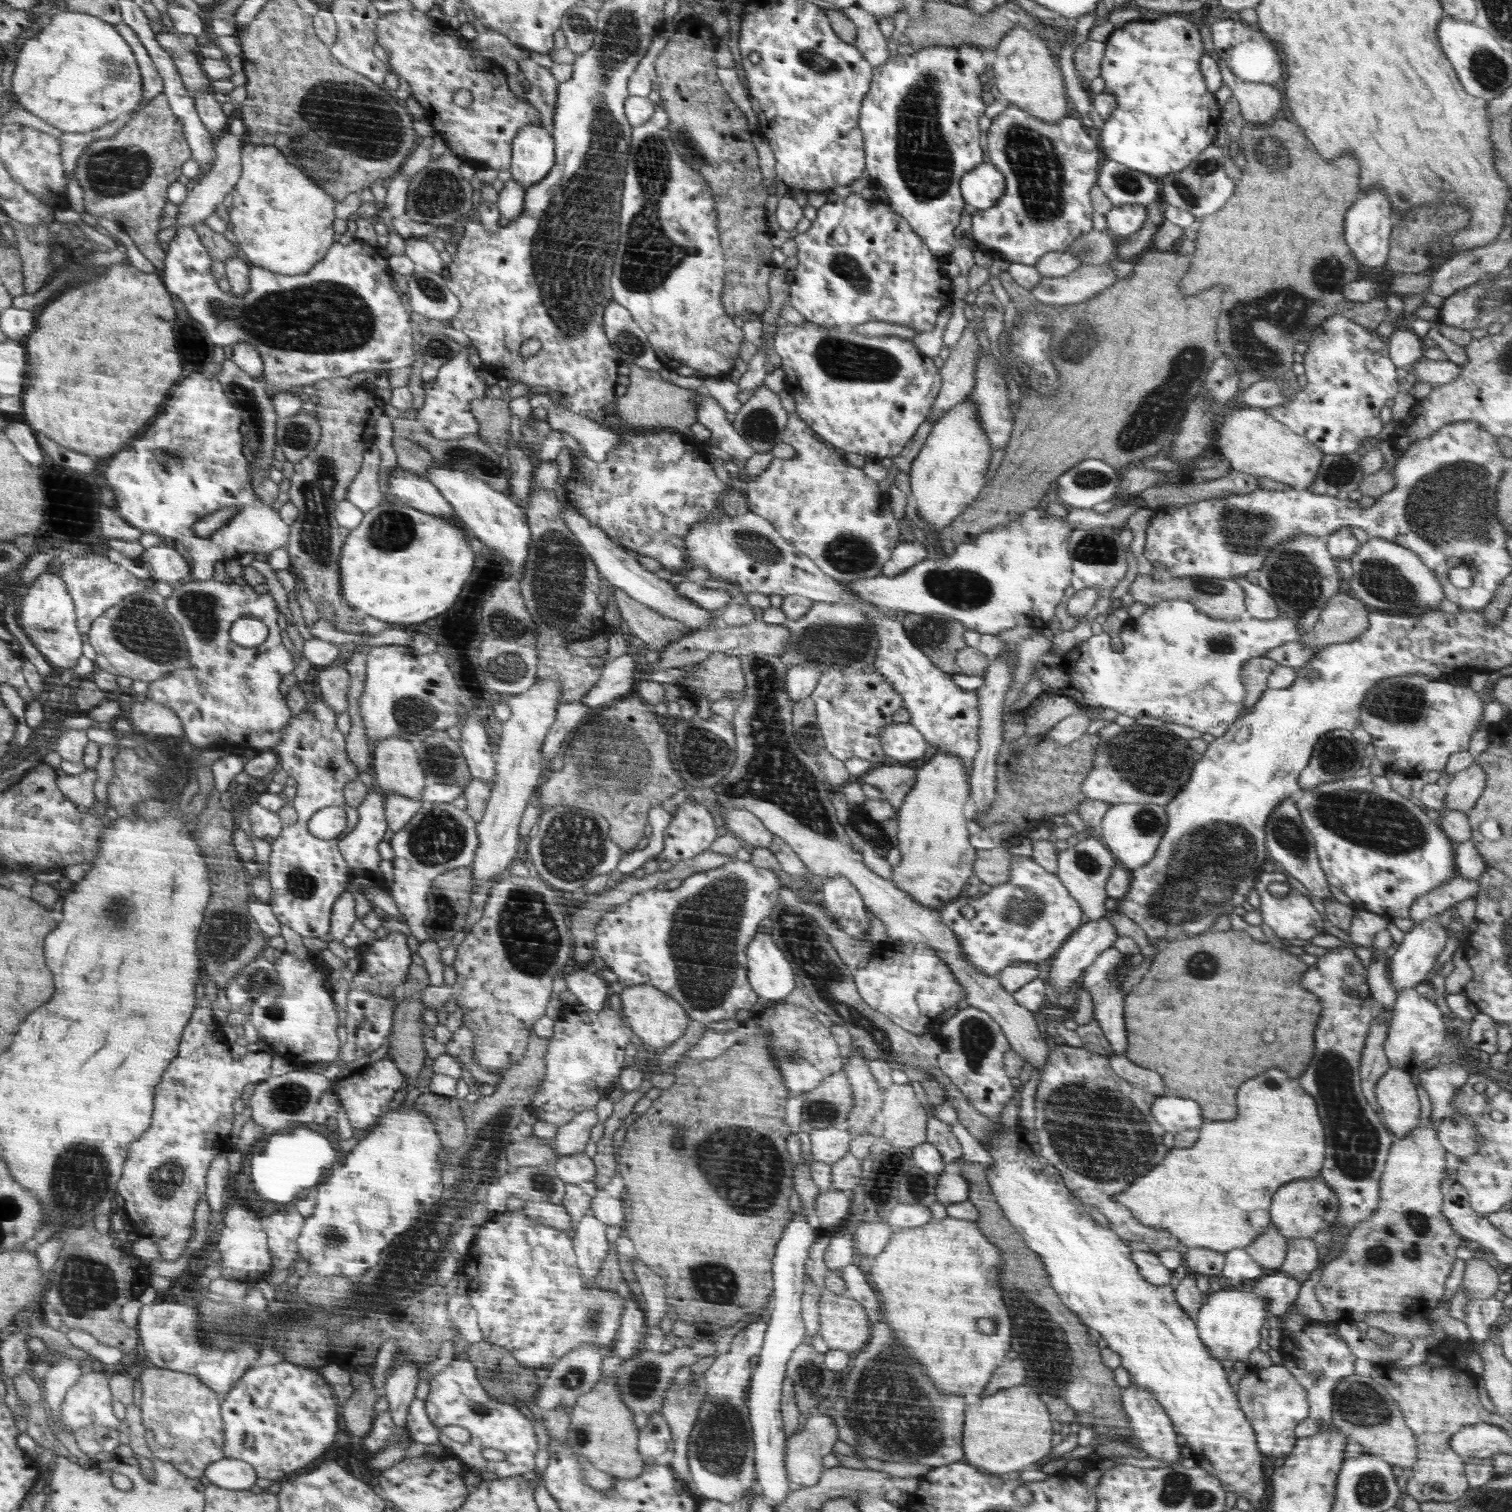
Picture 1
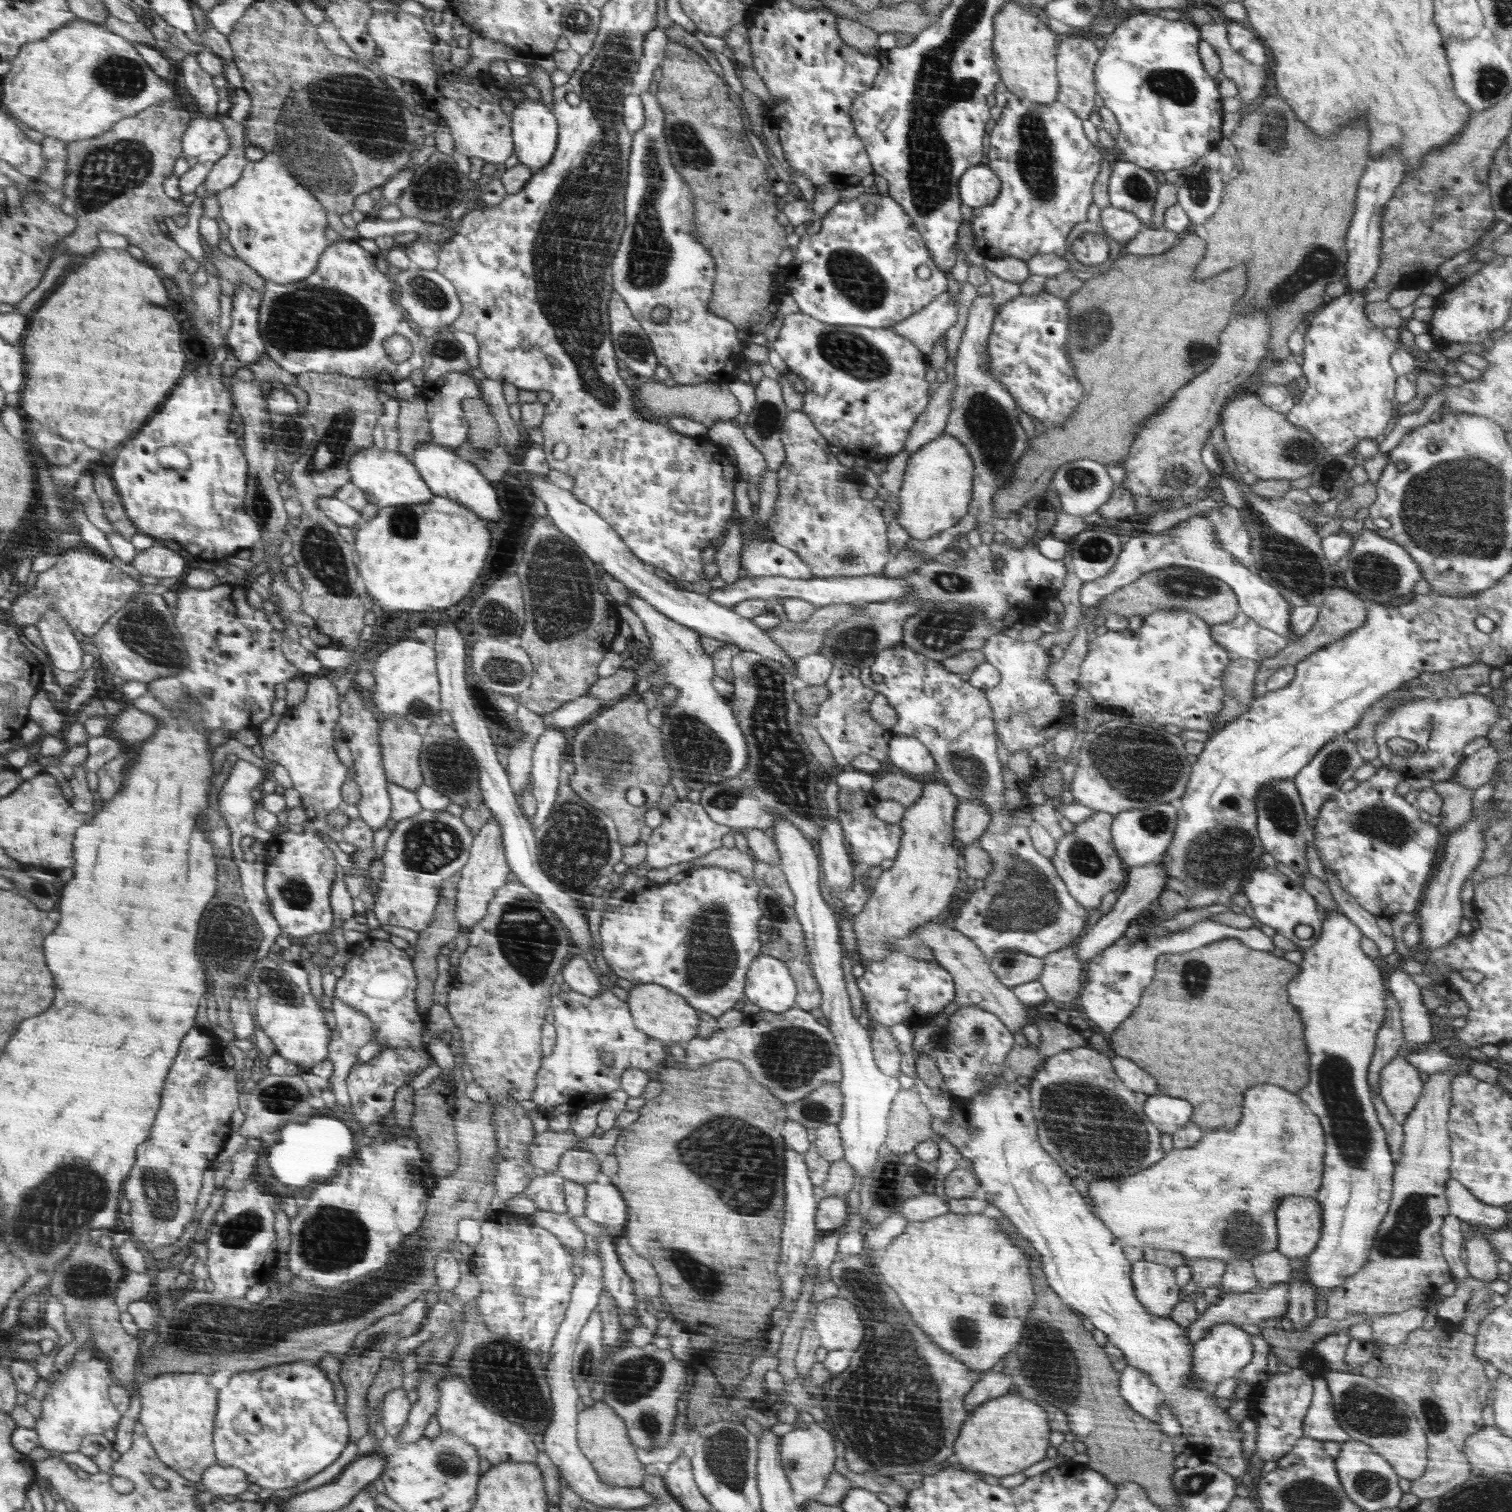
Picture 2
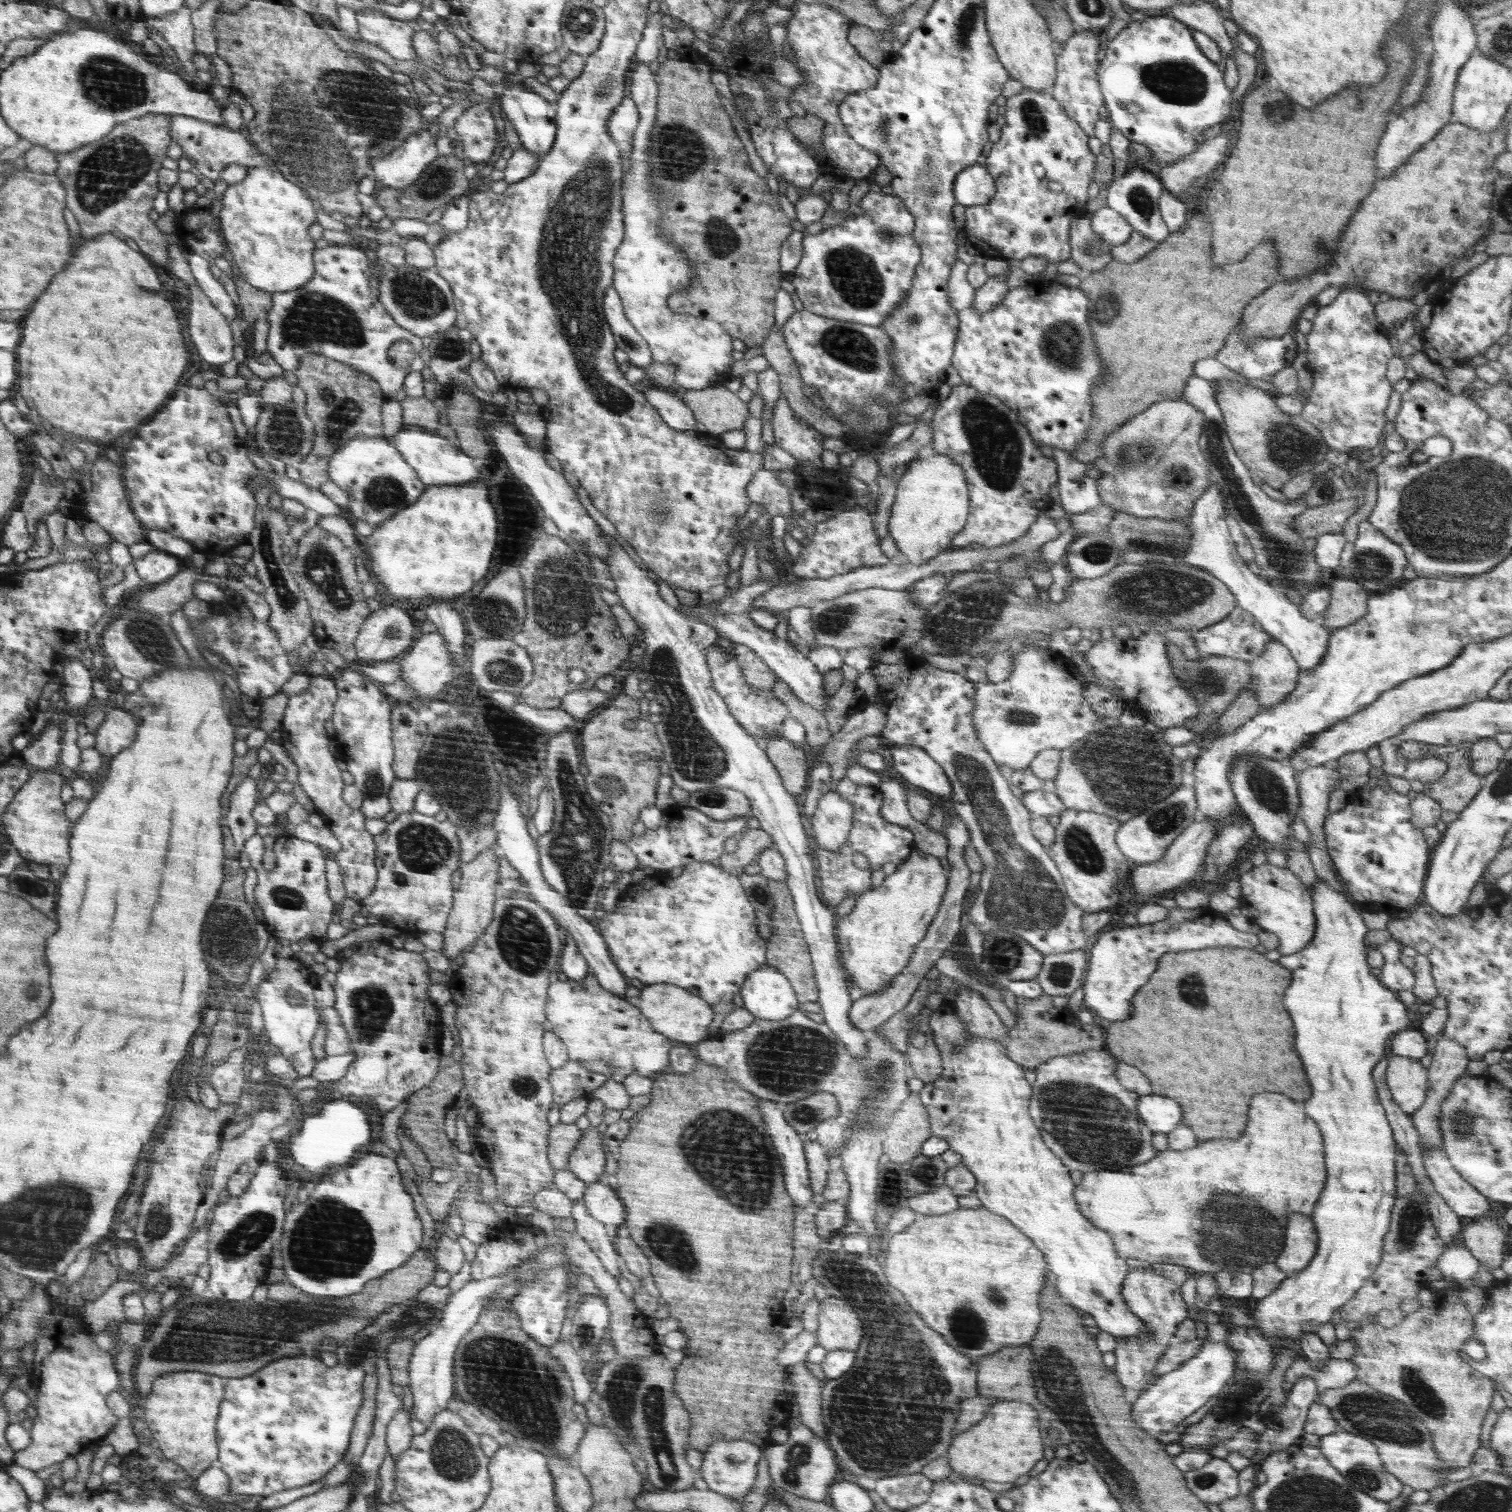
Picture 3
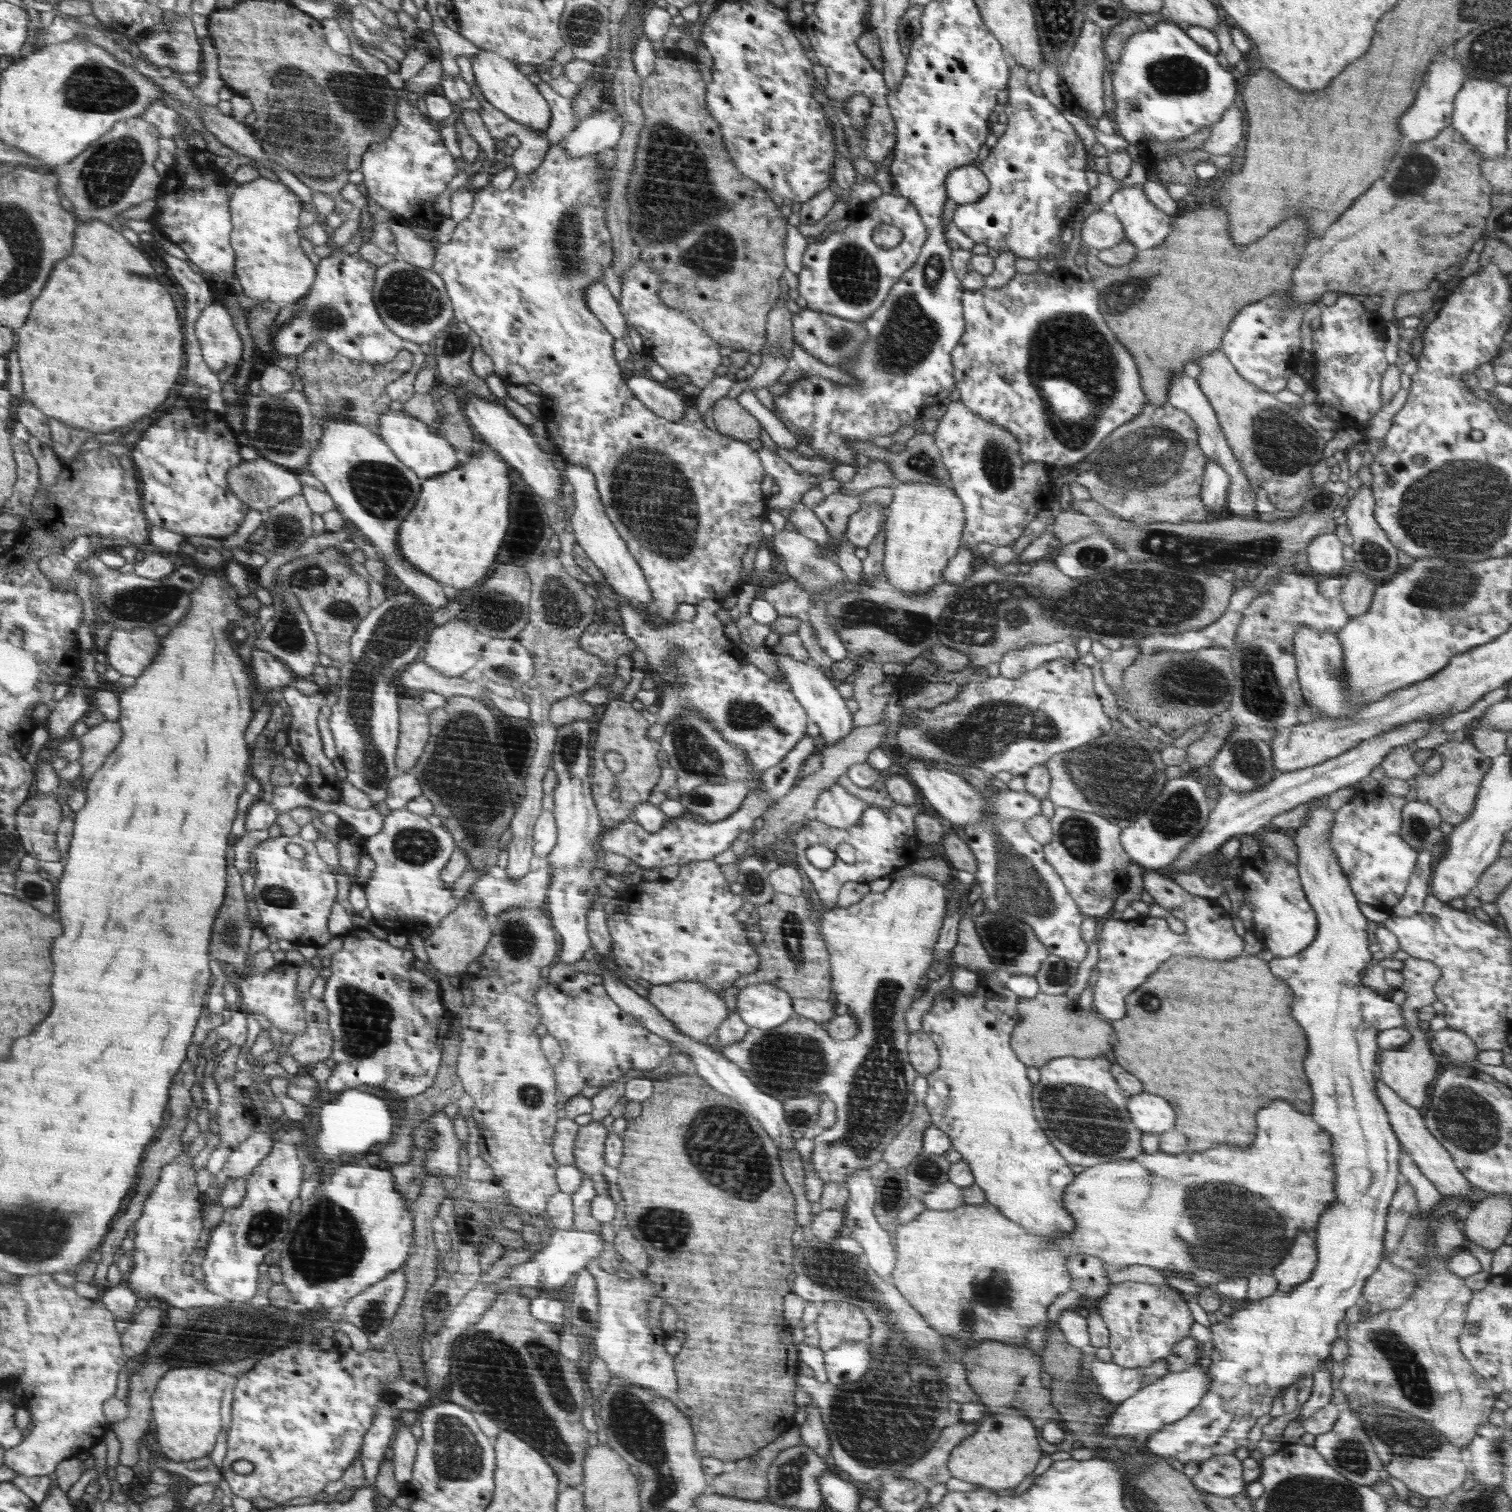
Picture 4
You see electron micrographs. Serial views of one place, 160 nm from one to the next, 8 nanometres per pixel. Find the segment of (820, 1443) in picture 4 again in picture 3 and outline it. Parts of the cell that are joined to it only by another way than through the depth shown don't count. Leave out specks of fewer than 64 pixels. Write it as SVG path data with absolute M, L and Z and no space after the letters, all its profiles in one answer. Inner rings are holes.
M808 1361L798 1362L787 1368L788 1378L796 1388L793 1402L799 1406L799 1421L820 1437L826 1438L827 1430L821 1413L822 1381L808 1371Z

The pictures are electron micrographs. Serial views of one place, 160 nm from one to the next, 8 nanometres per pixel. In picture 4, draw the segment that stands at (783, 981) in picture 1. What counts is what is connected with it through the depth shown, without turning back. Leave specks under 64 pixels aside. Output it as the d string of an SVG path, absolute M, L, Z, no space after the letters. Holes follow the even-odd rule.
M753 981L747 987L739 989L735 1011L746 1025L766 1032L783 1026L796 1014L793 1008L793 998L786 989L779 988L778 985L770 982L758 984Z

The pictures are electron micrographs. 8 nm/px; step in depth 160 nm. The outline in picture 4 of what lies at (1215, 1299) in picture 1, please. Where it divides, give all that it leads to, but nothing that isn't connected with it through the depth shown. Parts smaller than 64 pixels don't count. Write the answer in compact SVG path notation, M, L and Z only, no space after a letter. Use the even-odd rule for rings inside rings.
M1194 1364L1182 1372L1168 1372L1162 1379L1144 1387L1138 1394L1124 1403L1116 1406L1116 1412L1107 1420L1103 1432L1109 1436L1135 1436L1138 1433L1155 1433L1162 1430L1167 1424L1183 1419L1204 1396L1211 1383L1209 1371L1199 1364Z

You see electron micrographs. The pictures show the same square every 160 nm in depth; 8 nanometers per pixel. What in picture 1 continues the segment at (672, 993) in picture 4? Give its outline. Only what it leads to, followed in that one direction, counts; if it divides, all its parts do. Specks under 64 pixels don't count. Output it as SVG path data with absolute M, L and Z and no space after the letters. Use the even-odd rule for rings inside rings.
M634 985L624 987L619 995L623 1013L627 1016L632 1032L636 1033L636 1036L639 1036L652 1051L657 1048L668 1048L686 1031L690 1022L686 1009L675 997L668 996L659 988L654 988L652 985Z

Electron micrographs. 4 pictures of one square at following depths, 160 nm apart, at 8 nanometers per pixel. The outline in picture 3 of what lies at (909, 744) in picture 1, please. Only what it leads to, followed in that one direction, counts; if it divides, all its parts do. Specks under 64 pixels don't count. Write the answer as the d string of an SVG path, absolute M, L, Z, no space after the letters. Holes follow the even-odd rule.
M894 745L890 750L894 768L906 781L948 802L952 785L943 766L934 762L927 750L915 745Z

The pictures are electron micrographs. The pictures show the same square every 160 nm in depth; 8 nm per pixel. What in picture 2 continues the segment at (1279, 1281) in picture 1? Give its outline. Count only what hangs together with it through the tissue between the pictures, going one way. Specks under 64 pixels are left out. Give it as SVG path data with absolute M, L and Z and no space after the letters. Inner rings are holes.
M1278 1283L1272 1285L1268 1289L1255 1289L1246 1293L1225 1293L1221 1294L1220 1298L1203 1312L1192 1324L1190 1324L1189 1342L1196 1344L1204 1338L1204 1335L1209 1331L1209 1328L1220 1324L1221 1322L1233 1322L1234 1324L1242 1325L1245 1322L1248 1324L1258 1325L1261 1321L1267 1318L1276 1318L1276 1316L1284 1316L1289 1303L1289 1283Z

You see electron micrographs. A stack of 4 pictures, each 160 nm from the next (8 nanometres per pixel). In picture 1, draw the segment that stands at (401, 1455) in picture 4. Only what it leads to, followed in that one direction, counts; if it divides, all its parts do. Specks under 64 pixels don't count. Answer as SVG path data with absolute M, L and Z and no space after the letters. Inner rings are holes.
M404 1360L403 1364L396 1364L394 1373L387 1376L384 1384L384 1395L388 1400L388 1409L395 1426L406 1425L406 1416L410 1402L414 1400L414 1392L418 1386L418 1366L414 1361Z

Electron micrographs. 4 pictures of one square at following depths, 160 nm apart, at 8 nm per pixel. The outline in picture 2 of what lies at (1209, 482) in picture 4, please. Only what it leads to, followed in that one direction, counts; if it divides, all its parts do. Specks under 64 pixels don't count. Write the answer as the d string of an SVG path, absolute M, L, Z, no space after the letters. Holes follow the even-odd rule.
M1202 513L1180 521L1173 529L1158 534L1135 533L1131 538L1125 539L1117 561L1104 576L1083 583L1079 600L1082 608L1096 606L1101 598L1138 580L1144 573L1164 567L1188 567L1205 572L1228 584L1237 596L1240 612L1246 613L1258 626L1271 630L1288 641L1297 640L1300 636L1293 637L1289 623L1291 608L1288 602L1276 588L1264 582L1260 575L1255 575L1248 567L1233 559L1233 556L1218 544L1212 531L1212 521L1206 513Z

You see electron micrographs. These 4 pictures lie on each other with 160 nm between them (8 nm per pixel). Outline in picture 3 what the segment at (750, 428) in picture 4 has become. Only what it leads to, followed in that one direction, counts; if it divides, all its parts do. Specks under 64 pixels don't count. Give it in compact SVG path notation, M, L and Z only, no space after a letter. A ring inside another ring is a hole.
M724 384L703 390L687 390L682 402L692 410L694 418L706 427L706 434L719 436L729 430L743 430L749 408Z

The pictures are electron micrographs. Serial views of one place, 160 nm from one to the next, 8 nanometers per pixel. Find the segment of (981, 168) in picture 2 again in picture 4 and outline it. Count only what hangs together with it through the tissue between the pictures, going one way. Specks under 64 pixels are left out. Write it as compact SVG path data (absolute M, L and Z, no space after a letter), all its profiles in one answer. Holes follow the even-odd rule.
M974 165L955 168L948 174L945 184L948 196L958 205L978 202L990 190L987 175Z

